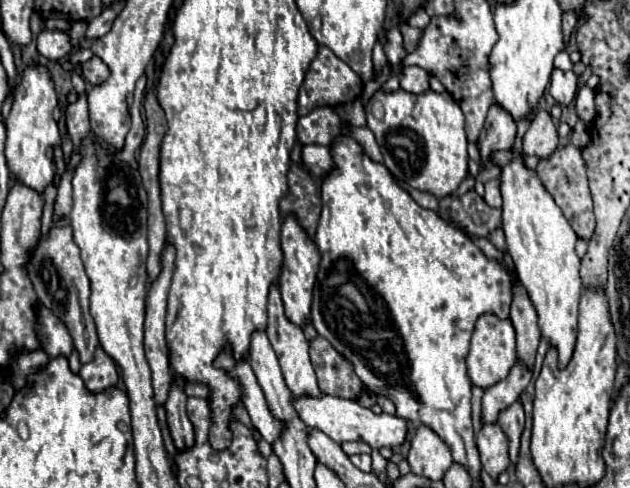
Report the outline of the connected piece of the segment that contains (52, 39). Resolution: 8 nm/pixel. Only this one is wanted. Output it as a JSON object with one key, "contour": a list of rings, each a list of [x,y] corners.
{"contour":[[[42,30],[38,34],[38,52],[48,58],[48,60],[60,60],[64,56],[70,54],[72,46],[70,46],[70,40],[68,40],[68,34],[66,32],[60,32],[60,30]]]}

